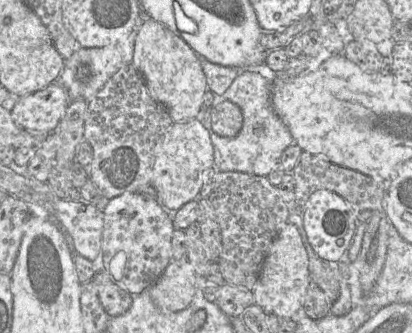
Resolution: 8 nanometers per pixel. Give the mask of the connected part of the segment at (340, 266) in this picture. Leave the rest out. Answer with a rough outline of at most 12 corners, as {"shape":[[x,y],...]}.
{"shape":[[300,234],[330,314],[353,309],[347,260],[327,263]]}

